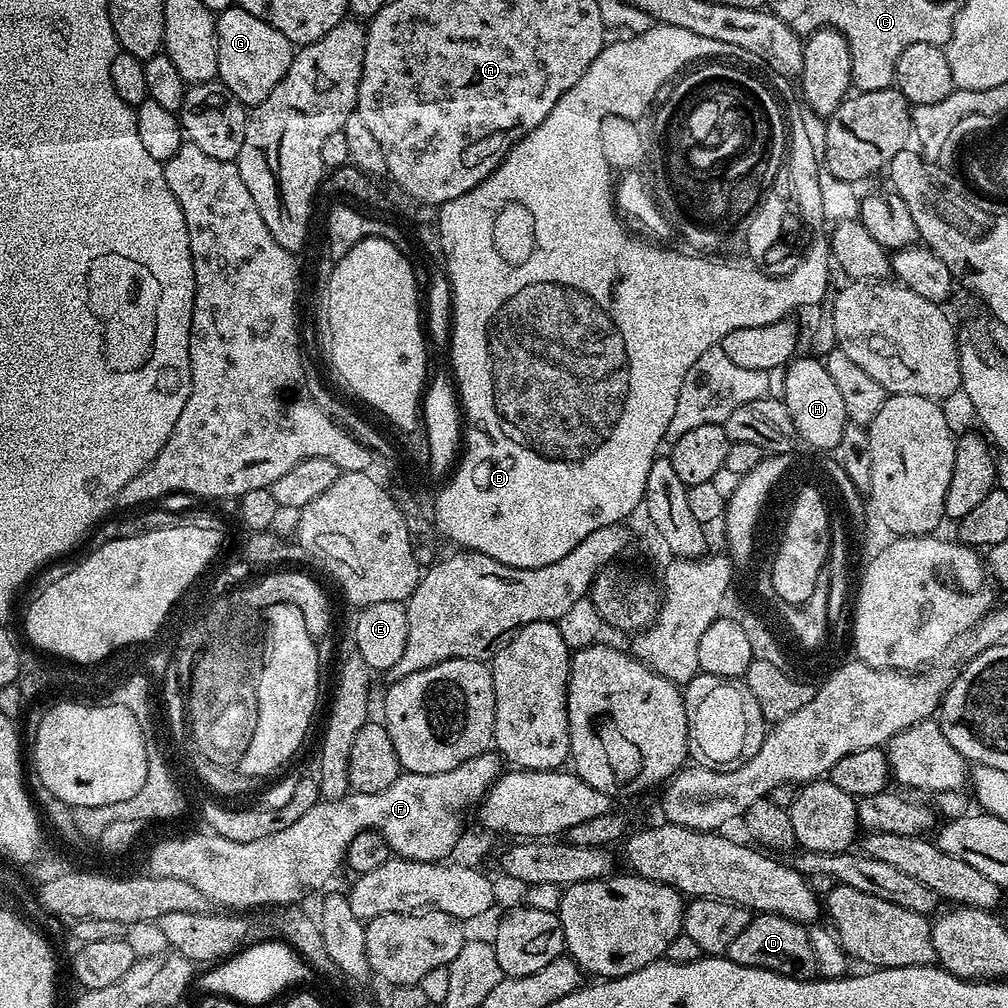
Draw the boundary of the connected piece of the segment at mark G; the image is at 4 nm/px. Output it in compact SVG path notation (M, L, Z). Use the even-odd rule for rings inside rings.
M233 6L216 16L216 41L218 42L218 79L246 106L261 104L282 82L294 55L294 45L274 26L262 18L254 18L244 8Z

